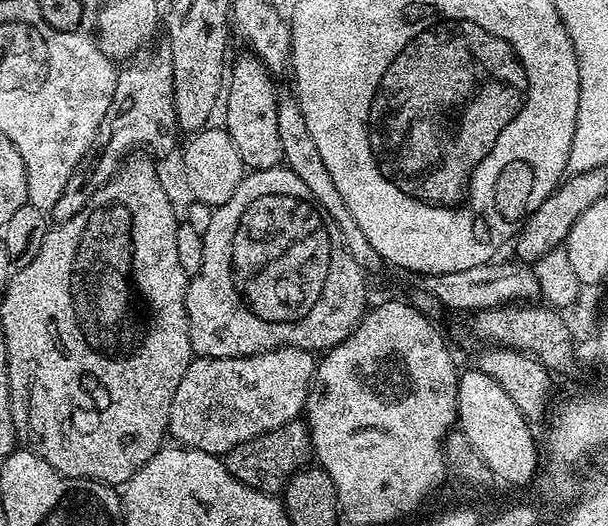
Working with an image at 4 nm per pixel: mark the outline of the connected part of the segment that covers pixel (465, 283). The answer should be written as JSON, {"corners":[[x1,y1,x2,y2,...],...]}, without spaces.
{"corners":[[521,261,498,262,472,265,472,269,460,269,456,273,423,275,420,279,421,290,432,293,432,297,436,297,436,301,440,301,443,308,448,311,470,311,469,313,487,311,490,307,518,305,523,301,534,301,539,298,538,276,527,264]]}

